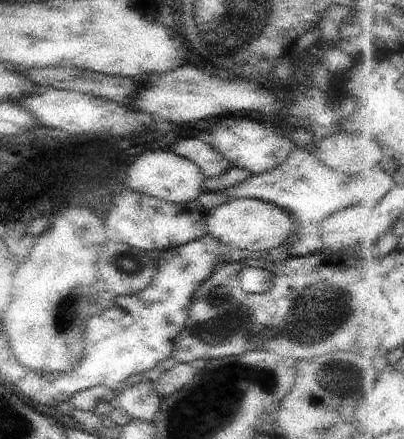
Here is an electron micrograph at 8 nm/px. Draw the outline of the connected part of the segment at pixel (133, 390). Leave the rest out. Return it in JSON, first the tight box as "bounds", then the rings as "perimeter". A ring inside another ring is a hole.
{"bounds":[116,379,163,423],"perimeter":[[[151,379],[126,387],[123,391],[116,391],[116,399],[120,403],[120,408],[124,409],[132,419],[148,423],[155,421],[163,403],[163,398],[156,393]]]}

